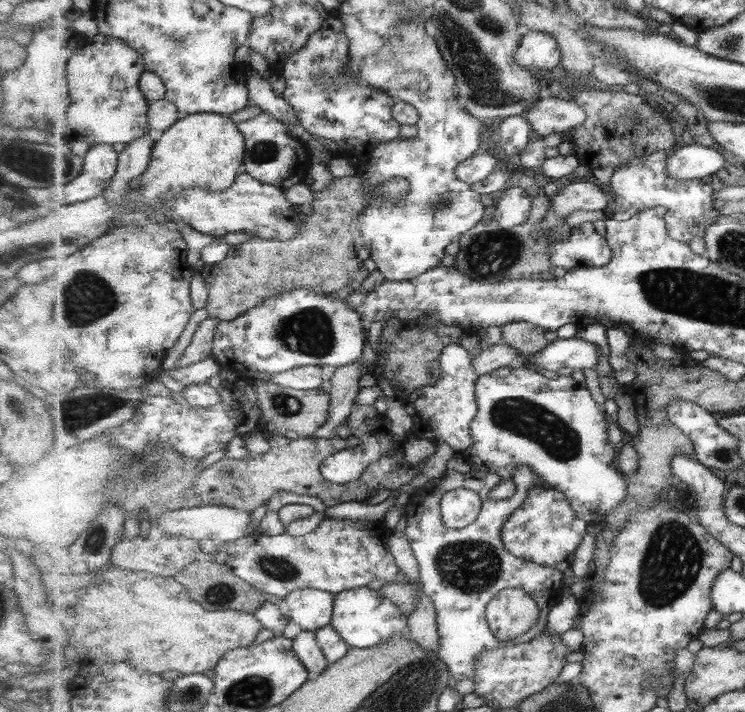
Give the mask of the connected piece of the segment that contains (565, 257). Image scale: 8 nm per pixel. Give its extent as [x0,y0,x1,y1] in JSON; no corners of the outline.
[551,221,613,269]

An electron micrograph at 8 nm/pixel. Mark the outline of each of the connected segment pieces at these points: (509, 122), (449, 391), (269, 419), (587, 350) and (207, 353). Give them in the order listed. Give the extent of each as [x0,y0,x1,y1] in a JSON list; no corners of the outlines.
[[499,116,534,155],[401,343,480,456],[254,382,330,437],[525,338,601,373],[174,316,220,369]]

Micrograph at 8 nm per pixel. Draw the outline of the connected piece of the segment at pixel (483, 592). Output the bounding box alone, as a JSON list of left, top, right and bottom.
[409,465,566,681]

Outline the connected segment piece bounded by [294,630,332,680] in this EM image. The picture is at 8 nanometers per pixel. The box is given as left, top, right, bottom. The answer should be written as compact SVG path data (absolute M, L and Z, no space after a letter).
M301 631L294 638L294 651L301 658L307 670L311 671L311 680L321 676L332 665L319 646L315 631Z

